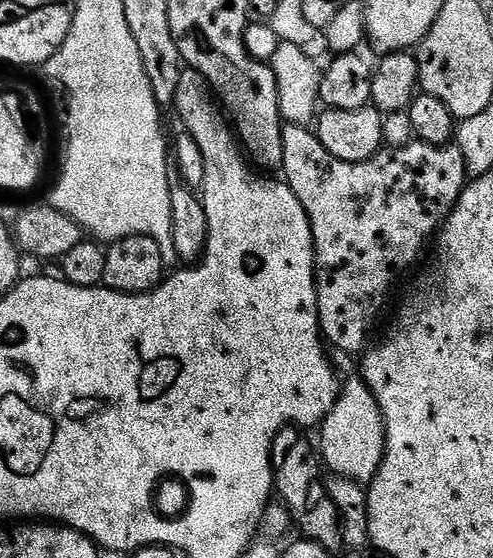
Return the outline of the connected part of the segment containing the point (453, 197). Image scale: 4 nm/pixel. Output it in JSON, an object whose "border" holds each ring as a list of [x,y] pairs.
{"border":[[[290,124],[284,125],[283,128],[283,147],[285,148],[285,156],[283,157],[282,177],[293,192],[293,196],[297,196],[297,200],[301,200],[301,208],[305,208],[313,232],[315,283],[317,284],[317,296],[319,297],[317,300],[319,331],[322,332],[328,347],[352,356],[362,355],[368,349],[367,341],[371,338],[370,330],[378,324],[379,317],[382,316],[383,309],[387,306],[387,297],[390,296],[391,289],[406,276],[407,269],[418,260],[423,245],[431,237],[433,237],[432,239],[436,237],[437,231],[450,219],[455,206],[459,205],[459,197],[467,189],[469,181],[465,156],[460,152],[458,145],[455,144],[430,146],[427,142],[412,140],[407,146],[395,149],[384,148],[367,162],[346,162],[345,160],[337,160],[337,156],[329,156],[329,152],[325,152],[325,148],[320,144],[319,139],[307,126],[292,126]]]}

